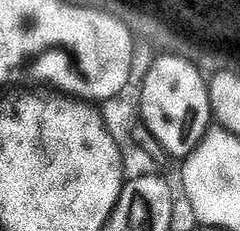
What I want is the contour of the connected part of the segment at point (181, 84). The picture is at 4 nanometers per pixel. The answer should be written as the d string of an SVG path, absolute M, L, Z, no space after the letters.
M162 56L161 63L153 64L149 74L146 75L145 86L142 87L142 99L139 116L142 125L152 132L152 137L172 157L187 159L192 152L202 143L202 139L208 134L213 124L212 104L208 94L208 81L199 73L197 66L191 61L181 57Z

